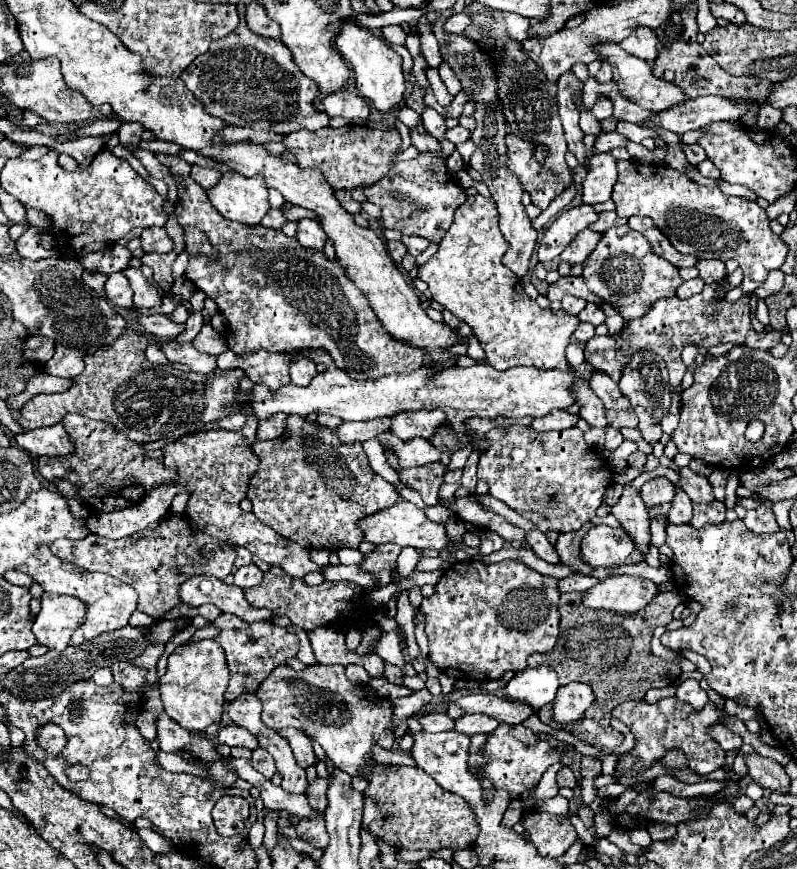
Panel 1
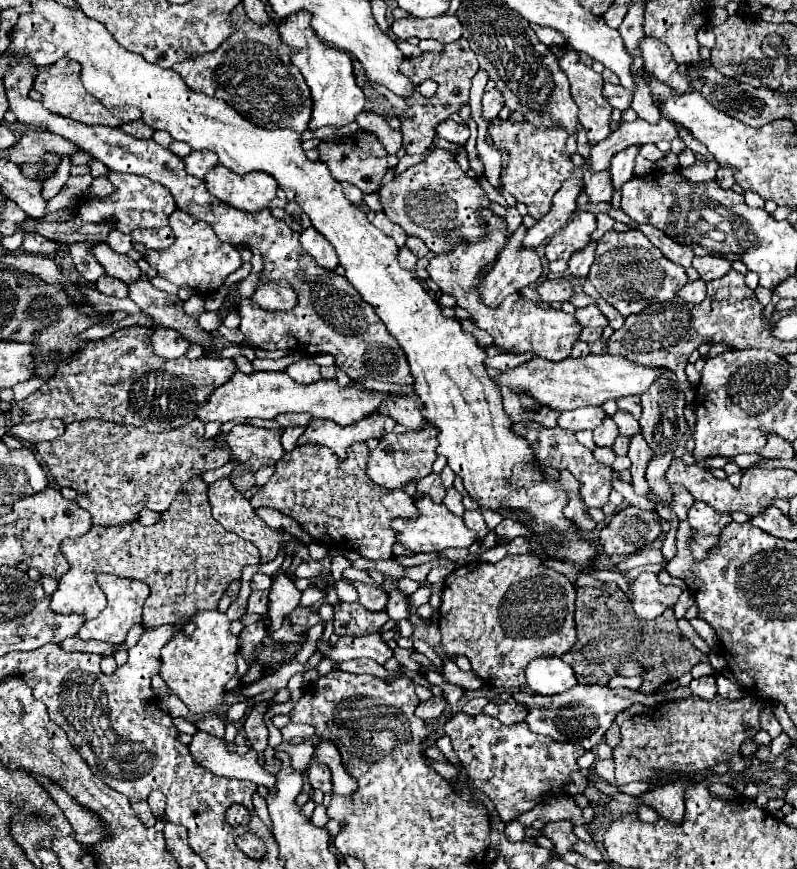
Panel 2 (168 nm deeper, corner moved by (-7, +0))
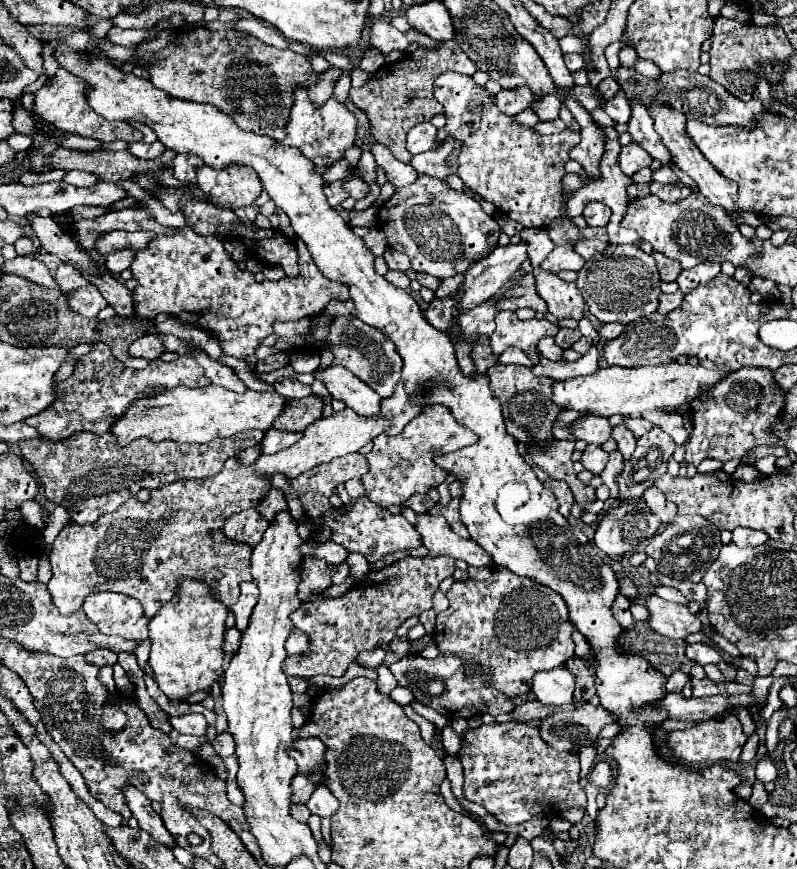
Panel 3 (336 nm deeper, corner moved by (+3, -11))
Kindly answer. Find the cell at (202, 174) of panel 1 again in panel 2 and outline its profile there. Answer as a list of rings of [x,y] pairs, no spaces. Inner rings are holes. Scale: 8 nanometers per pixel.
[[[192,152],[190,156],[184,158],[186,162],[186,172],[192,174],[192,176],[200,176],[202,180],[206,178],[206,174],[218,166],[218,160],[216,160],[216,154],[210,154],[210,152]]]

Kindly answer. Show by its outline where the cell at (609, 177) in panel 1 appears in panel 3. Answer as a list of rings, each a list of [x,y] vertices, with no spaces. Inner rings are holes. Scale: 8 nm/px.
[[[630,143],[620,151],[620,169],[628,177],[632,177],[642,167],[650,167],[650,163],[652,163],[652,157],[638,143]]]

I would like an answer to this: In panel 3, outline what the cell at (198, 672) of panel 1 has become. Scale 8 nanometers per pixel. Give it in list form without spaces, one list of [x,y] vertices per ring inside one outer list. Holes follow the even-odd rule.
[[[180,579],[174,599],[162,605],[162,611],[154,615],[148,623],[148,639],[150,639],[150,667],[154,669],[154,679],[162,693],[170,699],[184,699],[196,691],[208,689],[214,681],[222,679],[222,641],[224,641],[224,621],[228,615],[228,607],[216,599],[216,593],[210,585],[198,579]]]

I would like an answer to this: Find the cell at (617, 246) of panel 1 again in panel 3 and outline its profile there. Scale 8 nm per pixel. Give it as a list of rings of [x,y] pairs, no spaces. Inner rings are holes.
[[[608,245],[596,253],[578,271],[576,281],[588,311],[602,323],[630,323],[644,315],[650,315],[658,307],[660,297],[660,275],[652,255],[646,255],[636,245]]]

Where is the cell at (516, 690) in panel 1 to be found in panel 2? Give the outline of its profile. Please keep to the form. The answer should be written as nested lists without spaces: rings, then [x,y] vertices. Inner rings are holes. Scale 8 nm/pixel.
[[[536,658],[526,668],[526,686],[534,694],[554,696],[576,684],[574,670],[560,658]]]

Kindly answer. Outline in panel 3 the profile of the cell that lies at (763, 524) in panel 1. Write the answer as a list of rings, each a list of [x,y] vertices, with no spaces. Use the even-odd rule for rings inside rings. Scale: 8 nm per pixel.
[[[738,527],[738,529],[732,531],[732,535],[734,535],[732,541],[738,547],[756,547],[756,545],[762,545],[762,543],[768,541],[768,535],[766,533],[754,531],[754,529],[742,529],[742,527]]]

